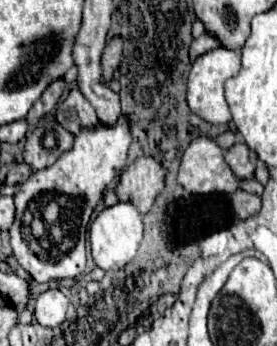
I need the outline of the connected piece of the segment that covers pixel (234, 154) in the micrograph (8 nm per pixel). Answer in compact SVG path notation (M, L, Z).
M243 142L233 144L233 148L227 150L225 160L227 160L229 168L233 170L233 174L235 174L239 180L253 178L257 156L255 156L255 154L253 154L253 152L243 144Z

